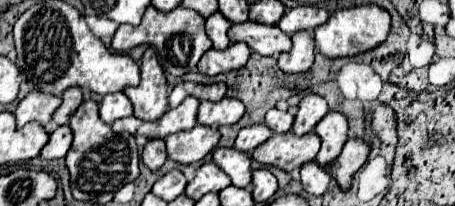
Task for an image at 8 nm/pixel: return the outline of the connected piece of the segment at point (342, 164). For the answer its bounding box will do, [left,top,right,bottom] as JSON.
[326,136,372,190]

